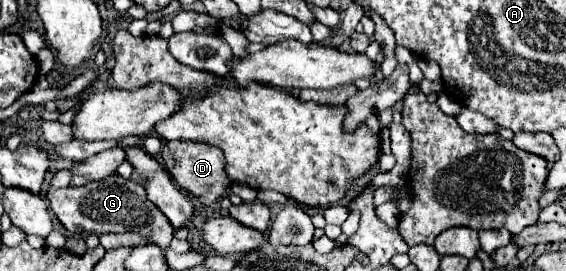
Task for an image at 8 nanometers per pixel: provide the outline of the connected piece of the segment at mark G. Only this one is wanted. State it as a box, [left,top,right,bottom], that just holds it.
[48,174,174,250]

